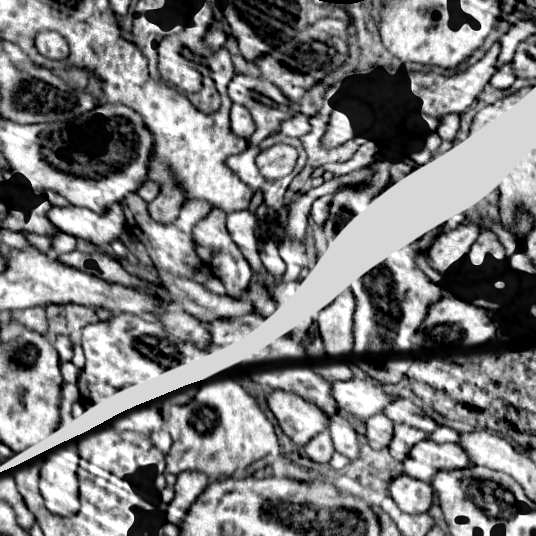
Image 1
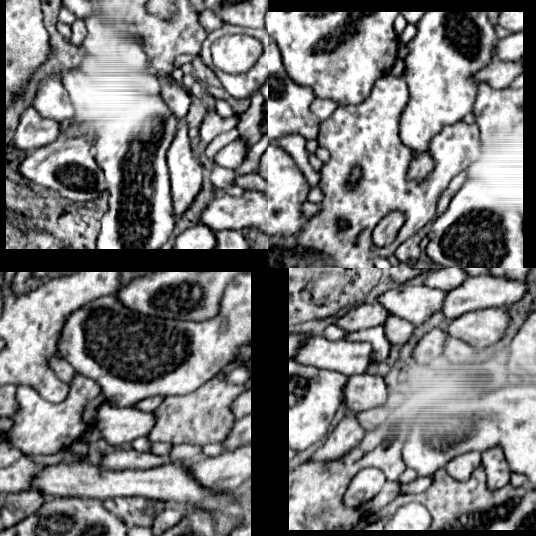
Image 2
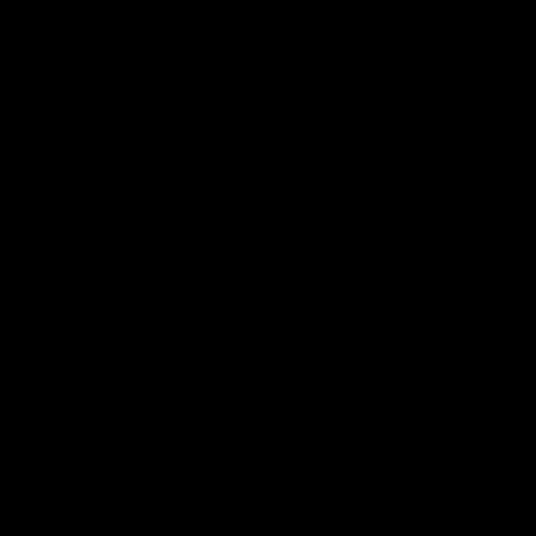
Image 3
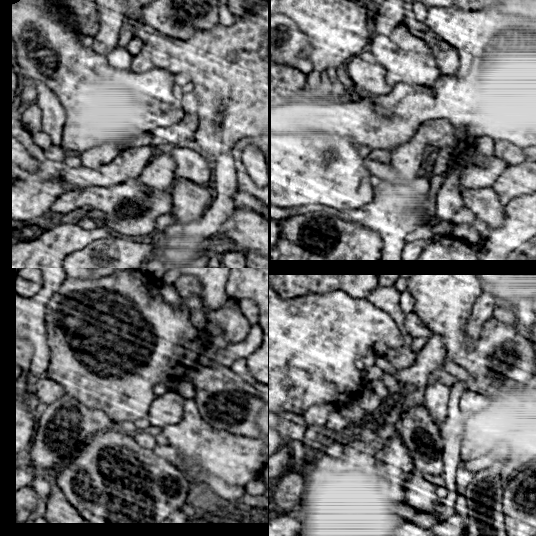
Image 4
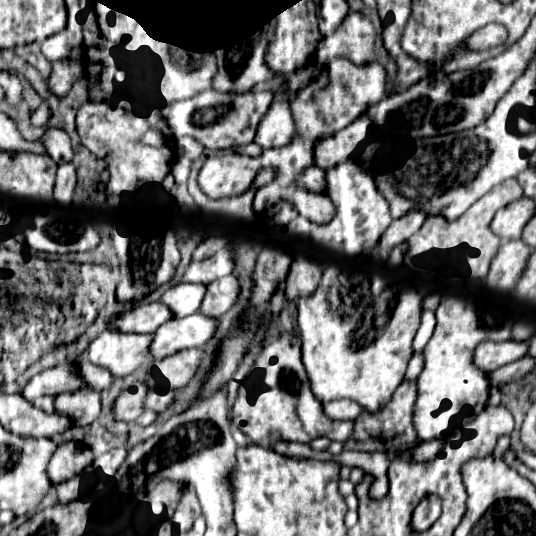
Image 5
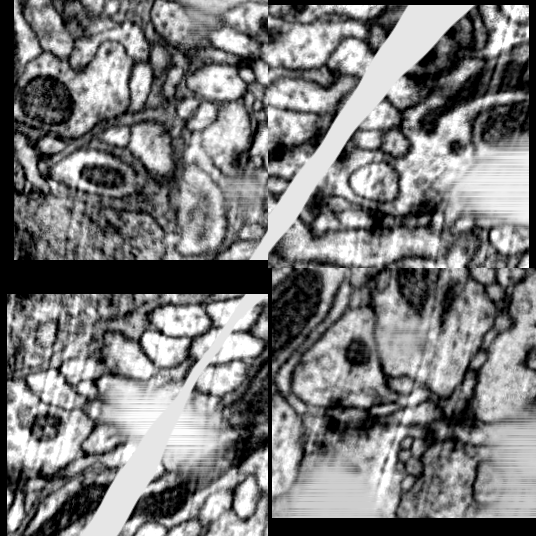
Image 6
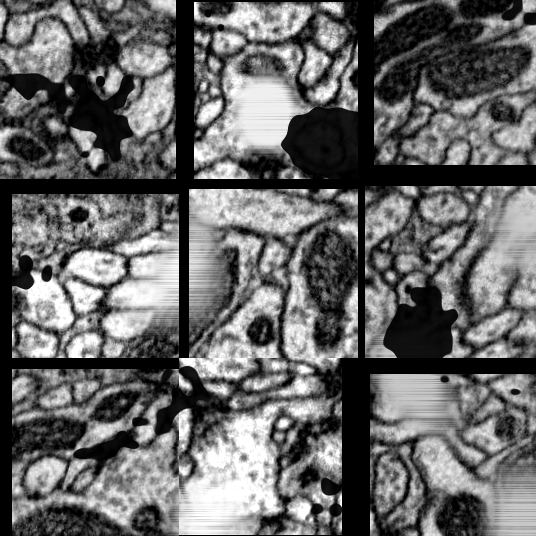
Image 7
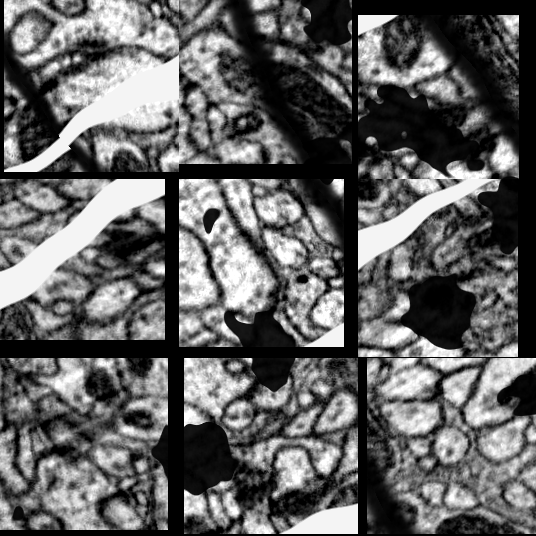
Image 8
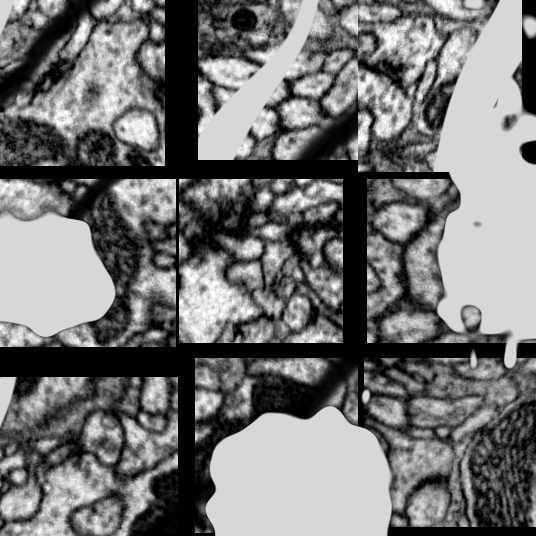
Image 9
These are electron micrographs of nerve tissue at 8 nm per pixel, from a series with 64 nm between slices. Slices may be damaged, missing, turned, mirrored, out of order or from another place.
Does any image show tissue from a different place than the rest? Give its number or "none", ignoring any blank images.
4

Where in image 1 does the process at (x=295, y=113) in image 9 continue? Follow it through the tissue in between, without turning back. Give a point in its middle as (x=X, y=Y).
(x=298, y=378)

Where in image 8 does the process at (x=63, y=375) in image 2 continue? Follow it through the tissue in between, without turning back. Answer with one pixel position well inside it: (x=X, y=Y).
(x=32, y=444)

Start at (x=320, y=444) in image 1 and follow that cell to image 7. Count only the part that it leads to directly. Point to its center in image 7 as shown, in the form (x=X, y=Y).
(x=113, y=350)

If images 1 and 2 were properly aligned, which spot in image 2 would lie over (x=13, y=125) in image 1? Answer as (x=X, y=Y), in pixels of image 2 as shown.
(x=210, y=328)

